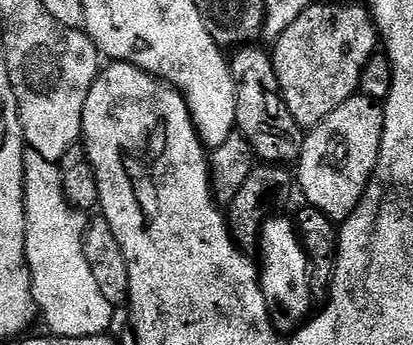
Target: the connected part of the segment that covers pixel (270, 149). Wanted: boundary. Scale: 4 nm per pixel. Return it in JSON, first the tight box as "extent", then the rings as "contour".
{"extent":[228,46,295,165],"contour":[[[241,46],[231,56],[228,65],[229,73],[233,75],[233,97],[235,98],[235,128],[242,140],[249,145],[249,151],[258,161],[266,165],[284,165],[285,160],[292,161],[295,156],[295,140],[289,131],[295,128],[293,118],[285,109],[280,95],[275,91],[274,85],[261,71],[266,71],[271,56],[268,51],[261,48]]]}

